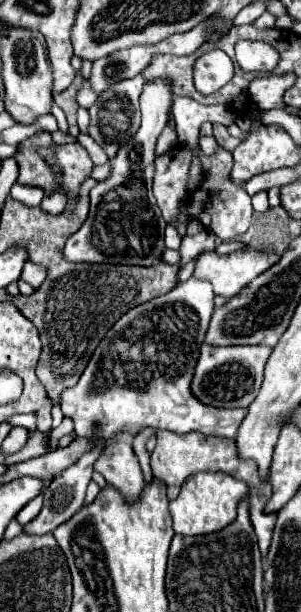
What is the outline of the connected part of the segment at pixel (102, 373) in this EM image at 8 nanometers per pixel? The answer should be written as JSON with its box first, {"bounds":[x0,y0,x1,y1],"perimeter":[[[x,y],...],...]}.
{"bounds":[61,278,247,440],"perimeter":[[[189,278],[187,282],[175,286],[171,292],[139,306],[139,340],[135,340],[137,334],[131,334],[131,332],[137,332],[135,330],[137,320],[131,320],[135,318],[133,314],[125,314],[119,322],[115,322],[115,326],[101,340],[99,348],[93,352],[79,382],[73,388],[67,388],[61,396],[61,410],[67,418],[73,420],[75,434],[89,438],[93,434],[93,428],[99,426],[99,434],[109,440],[119,432],[137,434],[141,428],[153,426],[159,430],[171,430],[179,434],[195,430],[195,432],[205,432],[207,436],[235,438],[237,428],[243,422],[243,416],[247,414],[247,410],[245,408],[213,408],[213,406],[203,404],[191,392],[191,380],[193,380],[195,366],[199,360],[199,348],[205,340],[205,332],[209,328],[209,320],[215,310],[213,298],[215,294],[213,294],[211,284],[207,284],[207,280]]]}

